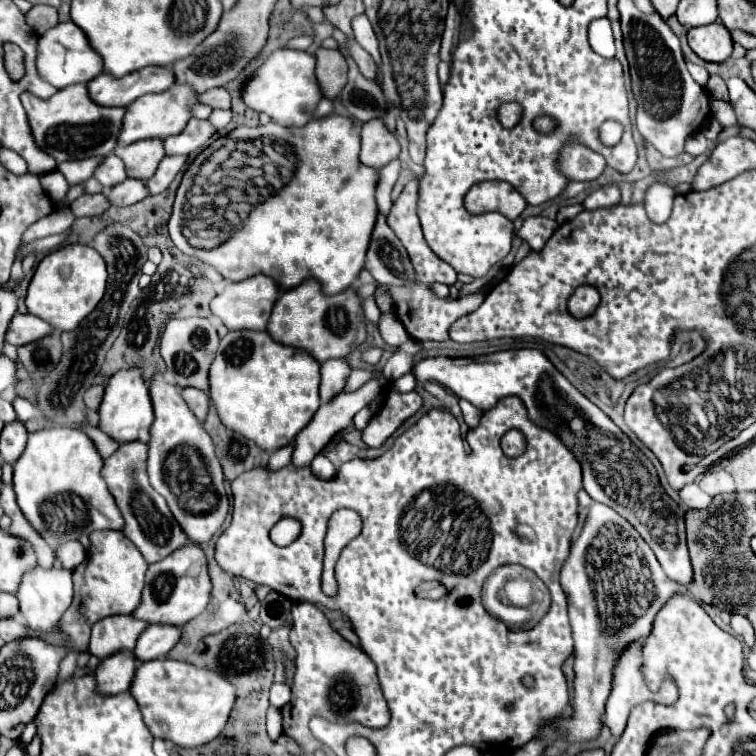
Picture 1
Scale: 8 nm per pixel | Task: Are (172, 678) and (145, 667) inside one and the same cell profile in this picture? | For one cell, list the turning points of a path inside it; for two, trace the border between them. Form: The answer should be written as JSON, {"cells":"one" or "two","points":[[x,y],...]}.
{"cells":"one","points":[[156,682]]}

